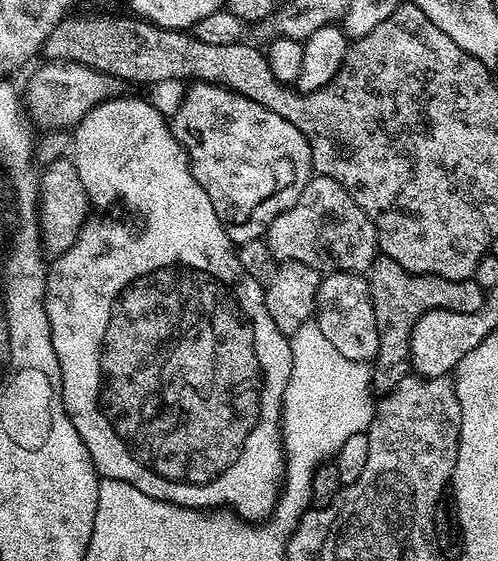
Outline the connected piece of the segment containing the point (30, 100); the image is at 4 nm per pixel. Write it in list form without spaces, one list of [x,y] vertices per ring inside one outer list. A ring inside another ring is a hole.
[[[46,62],[43,65],[23,93],[26,112],[37,127],[74,128],[86,113],[92,113],[103,101],[120,96],[121,83],[113,75],[105,75],[77,63]]]

